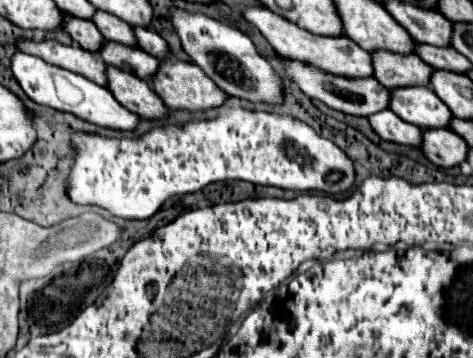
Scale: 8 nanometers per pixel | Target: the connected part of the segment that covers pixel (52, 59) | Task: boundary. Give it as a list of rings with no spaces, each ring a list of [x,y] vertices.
[[[18,41],[18,49],[30,55],[36,55],[50,65],[68,69],[72,73],[78,73],[100,87],[108,87],[108,77],[106,77],[106,63],[94,55],[84,51],[78,45],[60,45],[58,41]]]

